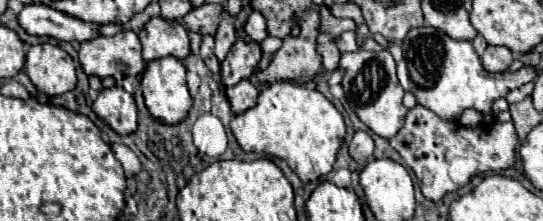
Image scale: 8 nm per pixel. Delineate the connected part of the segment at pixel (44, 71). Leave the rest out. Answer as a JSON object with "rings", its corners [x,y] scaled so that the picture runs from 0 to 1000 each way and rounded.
{"rings":[[[99,199],[55,208],[44,317],[59,380],[88,434],[122,425],[140,389],[140,317],[133,262]]]}

